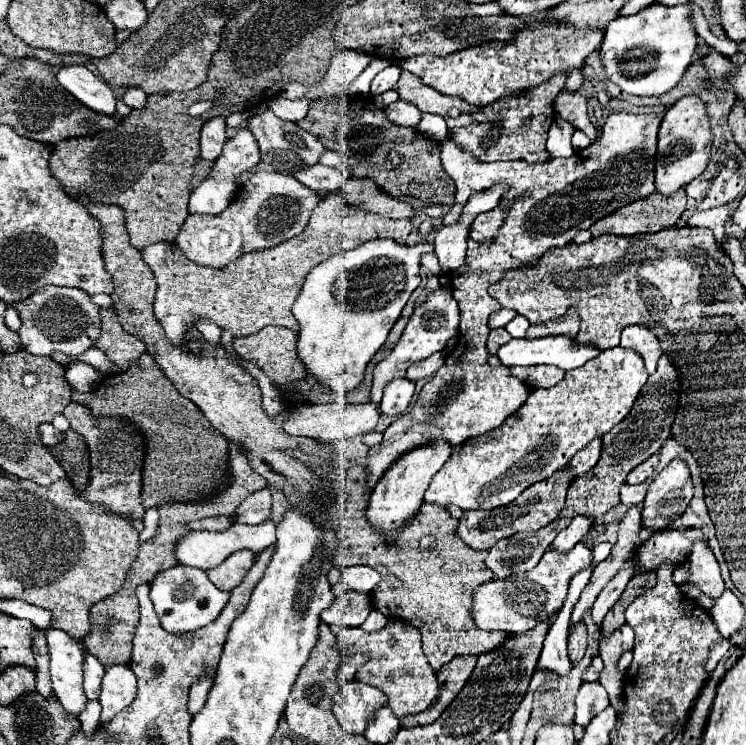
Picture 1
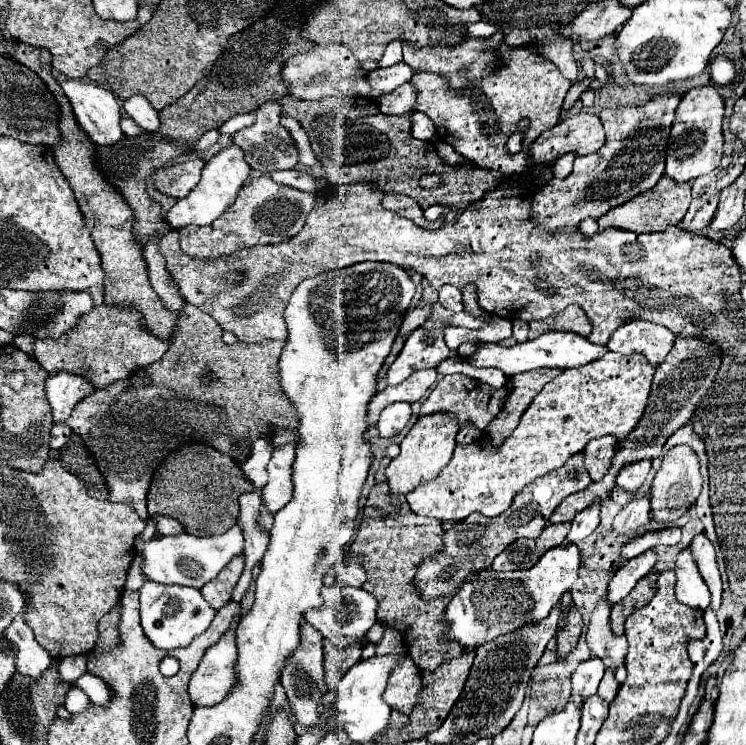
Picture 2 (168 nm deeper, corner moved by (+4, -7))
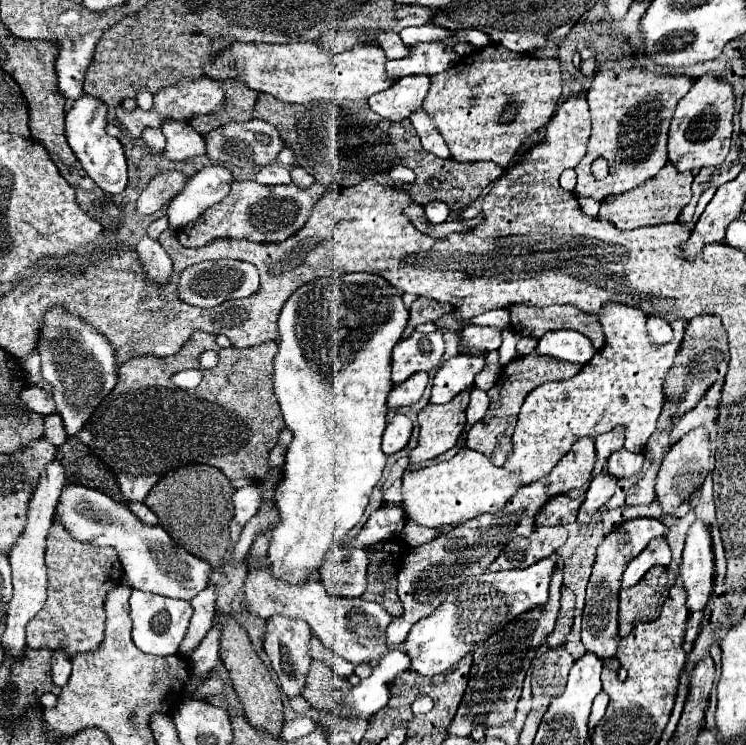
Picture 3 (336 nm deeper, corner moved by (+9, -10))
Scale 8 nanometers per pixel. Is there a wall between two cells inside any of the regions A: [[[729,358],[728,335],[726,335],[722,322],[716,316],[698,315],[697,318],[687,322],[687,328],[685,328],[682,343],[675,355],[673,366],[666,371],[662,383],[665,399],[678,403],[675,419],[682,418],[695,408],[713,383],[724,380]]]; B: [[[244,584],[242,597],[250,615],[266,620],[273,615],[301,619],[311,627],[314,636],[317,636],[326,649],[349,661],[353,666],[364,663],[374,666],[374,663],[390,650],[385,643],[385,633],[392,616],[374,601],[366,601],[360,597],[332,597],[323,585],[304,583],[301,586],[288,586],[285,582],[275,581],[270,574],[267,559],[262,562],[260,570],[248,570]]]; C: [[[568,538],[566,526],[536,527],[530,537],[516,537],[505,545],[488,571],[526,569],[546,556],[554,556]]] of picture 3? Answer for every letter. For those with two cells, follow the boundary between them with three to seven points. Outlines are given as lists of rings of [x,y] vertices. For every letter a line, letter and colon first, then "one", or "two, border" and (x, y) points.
A: one
B: one
C: one

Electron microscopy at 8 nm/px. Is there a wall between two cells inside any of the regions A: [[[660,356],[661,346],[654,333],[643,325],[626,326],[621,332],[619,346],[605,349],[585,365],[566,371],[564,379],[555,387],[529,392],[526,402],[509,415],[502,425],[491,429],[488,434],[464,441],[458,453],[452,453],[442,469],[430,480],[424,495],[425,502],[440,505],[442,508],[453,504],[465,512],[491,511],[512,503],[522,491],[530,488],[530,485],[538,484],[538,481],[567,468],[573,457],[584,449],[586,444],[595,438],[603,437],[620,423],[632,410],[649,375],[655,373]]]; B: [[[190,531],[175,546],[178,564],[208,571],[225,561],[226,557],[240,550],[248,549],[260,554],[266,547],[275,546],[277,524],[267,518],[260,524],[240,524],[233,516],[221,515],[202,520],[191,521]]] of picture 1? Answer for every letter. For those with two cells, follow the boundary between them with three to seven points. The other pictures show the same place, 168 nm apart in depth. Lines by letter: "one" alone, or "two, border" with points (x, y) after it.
A: two, border (619, 346), (633, 350), (641, 358), (644, 368), (649, 374)
B: two, border (235, 522), (220, 531), (191, 530)

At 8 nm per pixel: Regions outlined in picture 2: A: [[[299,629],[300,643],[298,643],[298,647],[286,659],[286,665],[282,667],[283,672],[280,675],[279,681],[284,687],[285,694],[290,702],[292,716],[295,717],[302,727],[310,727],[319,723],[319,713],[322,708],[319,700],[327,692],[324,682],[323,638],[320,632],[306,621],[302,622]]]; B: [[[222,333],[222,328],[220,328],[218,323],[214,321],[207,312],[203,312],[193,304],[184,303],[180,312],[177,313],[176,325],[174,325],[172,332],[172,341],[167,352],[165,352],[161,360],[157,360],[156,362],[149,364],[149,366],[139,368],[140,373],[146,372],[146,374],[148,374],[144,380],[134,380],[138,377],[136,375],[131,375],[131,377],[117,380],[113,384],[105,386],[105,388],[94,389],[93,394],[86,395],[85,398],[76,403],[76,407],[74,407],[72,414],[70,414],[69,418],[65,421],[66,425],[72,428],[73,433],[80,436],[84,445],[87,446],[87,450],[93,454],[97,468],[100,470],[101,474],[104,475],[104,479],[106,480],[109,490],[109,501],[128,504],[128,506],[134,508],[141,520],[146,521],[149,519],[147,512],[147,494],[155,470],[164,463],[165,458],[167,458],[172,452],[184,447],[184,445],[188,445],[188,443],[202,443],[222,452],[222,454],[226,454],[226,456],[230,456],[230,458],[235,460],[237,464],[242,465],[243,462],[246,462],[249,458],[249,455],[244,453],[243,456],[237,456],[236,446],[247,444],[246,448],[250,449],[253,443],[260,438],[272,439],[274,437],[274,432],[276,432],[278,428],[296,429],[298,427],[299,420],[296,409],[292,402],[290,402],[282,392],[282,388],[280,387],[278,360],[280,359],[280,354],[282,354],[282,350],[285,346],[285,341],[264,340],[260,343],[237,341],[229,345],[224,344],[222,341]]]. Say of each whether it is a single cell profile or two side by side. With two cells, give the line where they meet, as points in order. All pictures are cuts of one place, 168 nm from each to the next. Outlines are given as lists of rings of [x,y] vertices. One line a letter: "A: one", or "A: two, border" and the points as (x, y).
A: one
B: one

